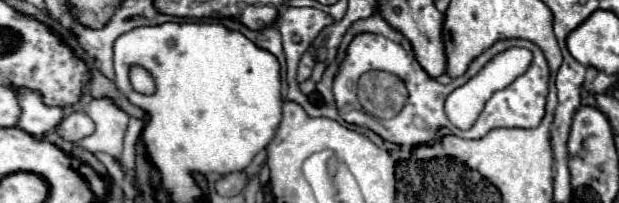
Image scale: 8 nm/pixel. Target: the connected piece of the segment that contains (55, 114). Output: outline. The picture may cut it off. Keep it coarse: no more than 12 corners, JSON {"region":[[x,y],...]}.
{"region":[[35,91],[17,93],[19,127],[43,135],[63,121],[61,107],[45,107]]}

